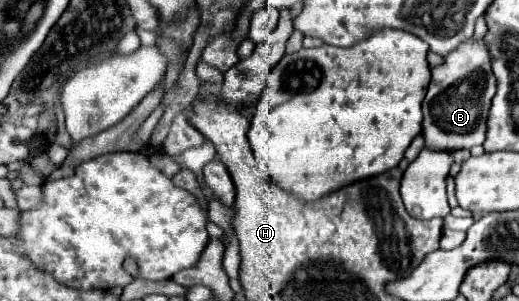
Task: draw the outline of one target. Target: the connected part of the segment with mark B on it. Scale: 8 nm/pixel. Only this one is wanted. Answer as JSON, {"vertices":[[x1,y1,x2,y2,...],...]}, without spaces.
{"vertices":[[484,39,464,41,454,53,444,57,444,63,430,67,430,85,422,103,426,149,456,151,484,143,490,101,496,93,496,77,490,67,490,53]]}

